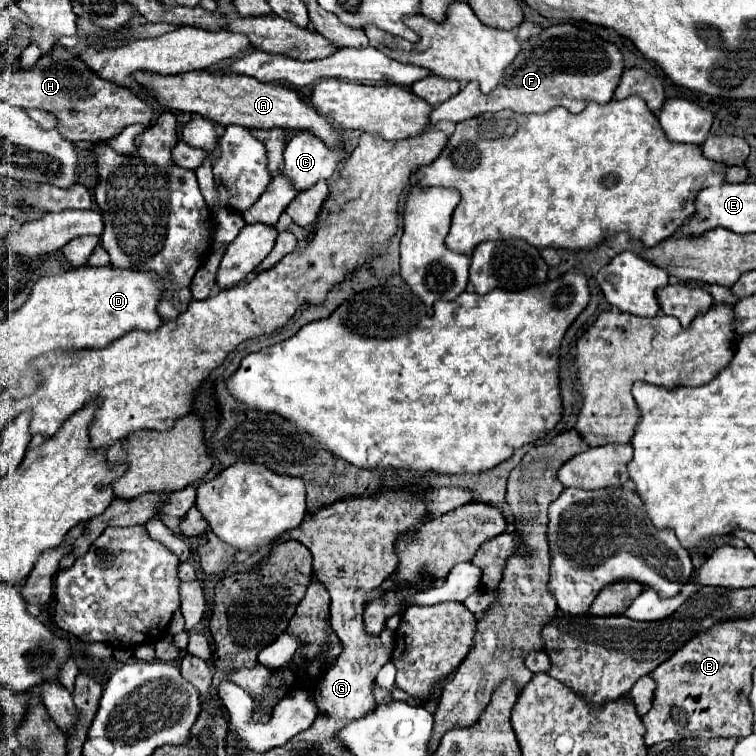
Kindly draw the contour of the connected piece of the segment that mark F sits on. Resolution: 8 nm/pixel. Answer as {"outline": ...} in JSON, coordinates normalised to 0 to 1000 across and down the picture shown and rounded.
{"outline":[[[735,32],[720,37],[712,48],[690,58],[688,74],[677,82],[677,90],[661,108],[661,116],[648,124],[638,124],[630,111],[619,111],[595,132],[585,135],[569,148],[569,164],[577,167],[585,159],[593,161],[614,161],[627,153],[643,148],[659,148],[675,143],[685,151],[701,148],[725,148],[733,140],[746,140],[754,148],[770,148],[778,135],[804,138],[815,114],[820,111],[820,101],[825,95],[823,69],[799,56],[794,48],[772,42],[759,32]]]}

